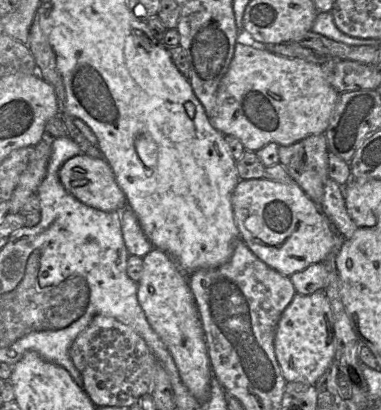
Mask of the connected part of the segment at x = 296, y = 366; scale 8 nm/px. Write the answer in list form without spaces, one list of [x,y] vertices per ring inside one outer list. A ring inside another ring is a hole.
[[[324,291],[294,295],[278,321],[274,351],[286,382],[315,386],[335,358],[333,313]]]

